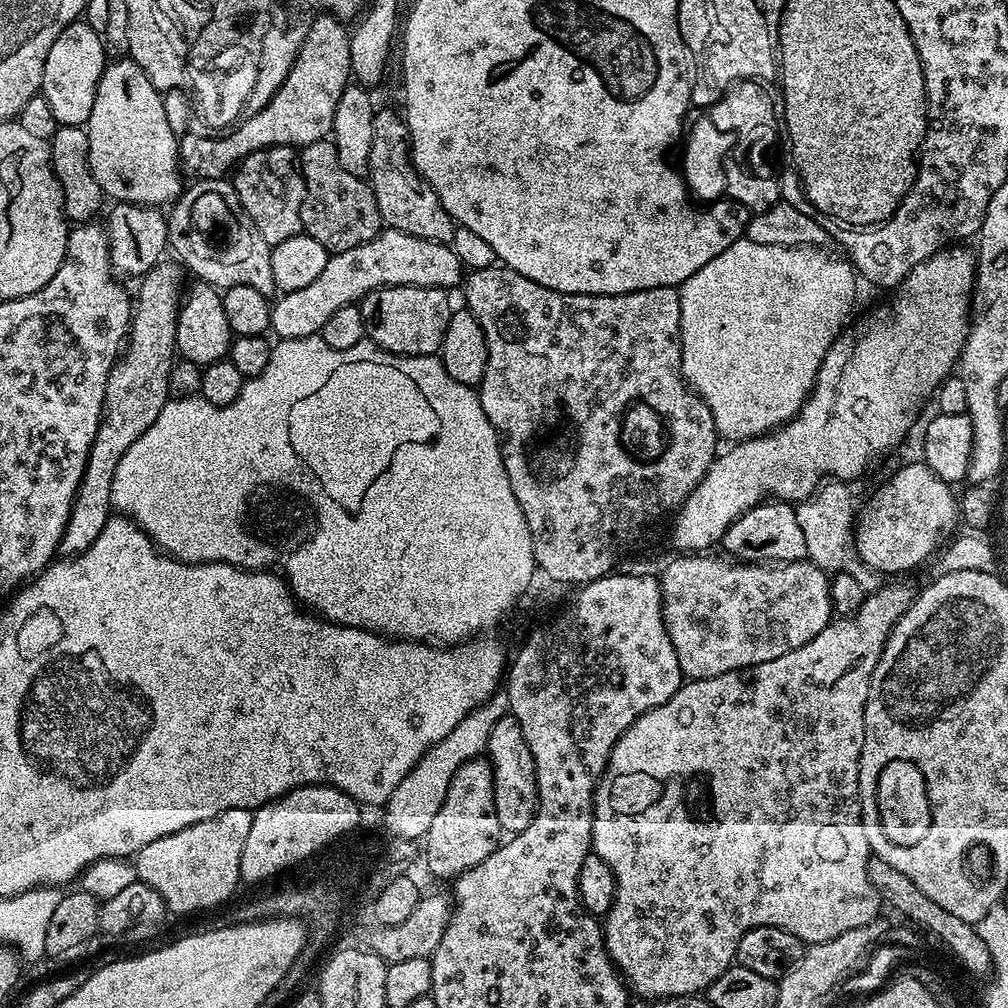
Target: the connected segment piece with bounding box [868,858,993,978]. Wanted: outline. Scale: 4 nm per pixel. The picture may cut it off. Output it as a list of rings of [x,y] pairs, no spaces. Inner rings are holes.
[[[872,858],[868,862],[870,882],[874,882],[874,890],[878,890],[881,901],[887,907],[889,904],[898,915],[905,916],[910,923],[917,924],[918,927],[925,928],[928,932],[933,932],[939,943],[948,941],[954,950],[956,959],[959,960],[960,967],[968,969],[973,977],[978,978],[983,972],[993,971],[990,950],[986,950],[986,942],[982,942],[979,931],[973,925],[962,922],[962,918],[957,918],[955,914],[942,910],[938,902],[930,902],[930,898],[926,898],[926,894],[922,894],[922,890],[918,890],[918,886],[914,886],[914,882],[906,878],[906,874],[902,874],[902,870],[894,870],[894,866],[890,866],[887,858],[876,859],[880,858]]]

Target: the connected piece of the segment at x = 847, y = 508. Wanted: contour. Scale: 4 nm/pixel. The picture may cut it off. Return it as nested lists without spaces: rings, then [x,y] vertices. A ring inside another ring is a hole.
[[[825,481],[813,492],[807,500],[801,501],[796,508],[796,517],[799,526],[802,528],[802,534],[805,535],[807,559],[818,565],[819,568],[827,572],[837,572],[845,569],[848,562],[855,561],[855,543],[854,543],[854,523],[856,520],[856,509],[852,504],[851,488],[843,481]]]

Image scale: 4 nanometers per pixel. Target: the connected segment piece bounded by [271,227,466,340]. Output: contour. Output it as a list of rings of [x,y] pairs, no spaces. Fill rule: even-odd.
[[[385,227],[371,240],[350,250],[331,253],[322,274],[318,274],[318,278],[314,278],[310,286],[283,293],[272,304],[271,331],[277,332],[275,335],[282,340],[314,336],[322,330],[322,326],[326,326],[334,310],[342,310],[342,306],[347,304],[359,305],[364,295],[375,288],[430,286],[452,290],[456,283],[456,287],[461,283],[465,272],[458,254],[454,254],[448,244],[418,238],[397,228]]]

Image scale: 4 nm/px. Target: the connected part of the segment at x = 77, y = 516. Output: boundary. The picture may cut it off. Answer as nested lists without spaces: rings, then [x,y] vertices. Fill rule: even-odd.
[[[161,259],[159,264],[155,264],[139,281],[140,289],[136,296],[134,292],[132,323],[128,325],[126,343],[108,375],[98,432],[94,434],[72,513],[60,539],[59,551],[65,557],[86,551],[102,526],[106,526],[112,508],[114,470],[118,470],[122,454],[126,454],[126,450],[130,450],[130,446],[134,446],[134,442],[138,442],[138,438],[142,438],[142,434],[154,426],[154,418],[162,414],[162,406],[166,406],[170,399],[168,379],[178,356],[176,319],[182,305],[180,291],[184,288],[186,272],[175,259],[168,259]]]

